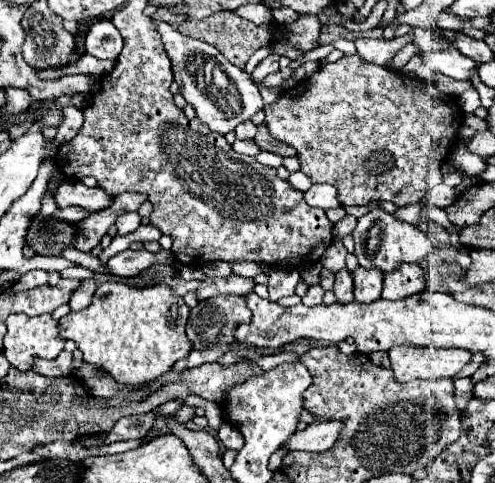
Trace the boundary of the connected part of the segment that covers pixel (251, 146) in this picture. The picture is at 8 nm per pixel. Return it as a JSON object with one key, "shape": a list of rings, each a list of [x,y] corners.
{"shape":[[[235,141],[233,143],[233,149],[237,153],[241,153],[241,155],[251,155],[251,157],[255,157],[255,155],[261,153],[261,149],[253,141]]]}

